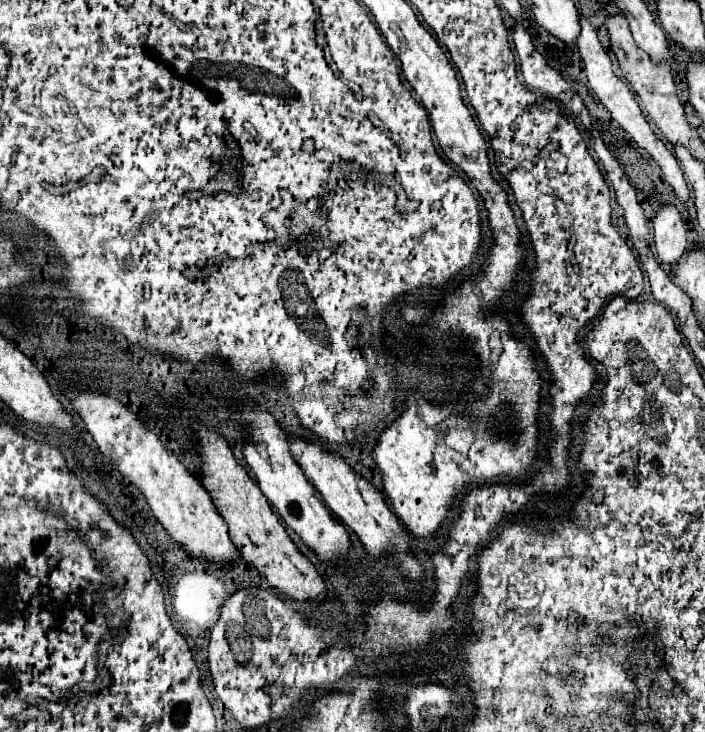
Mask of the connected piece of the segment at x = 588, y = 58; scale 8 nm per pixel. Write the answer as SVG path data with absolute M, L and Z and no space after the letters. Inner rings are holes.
M579 16L579 22L581 22L581 32L577 36L577 48L579 48L579 54L581 54L581 60L585 62L585 72L587 72L587 80L589 80L589 86L591 90L595 92L595 96L605 104L605 108L611 112L611 116L621 124L621 128L635 140L635 144L639 148L645 148L649 152L649 156L661 166L663 174L665 174L665 180L673 186L675 194L681 198L681 202L687 202L689 200L689 188L687 188L687 182L681 174L681 168L677 164L677 158L667 150L667 146L663 144L663 140L655 134L655 130L651 128L651 124L647 122L647 118L643 116L639 104L635 102L635 96L629 88L629 84L621 78L617 78L613 74L613 68L611 68L611 60L607 56L607 52L603 50L603 46L599 44L597 40L597 30L589 24L587 18Z

